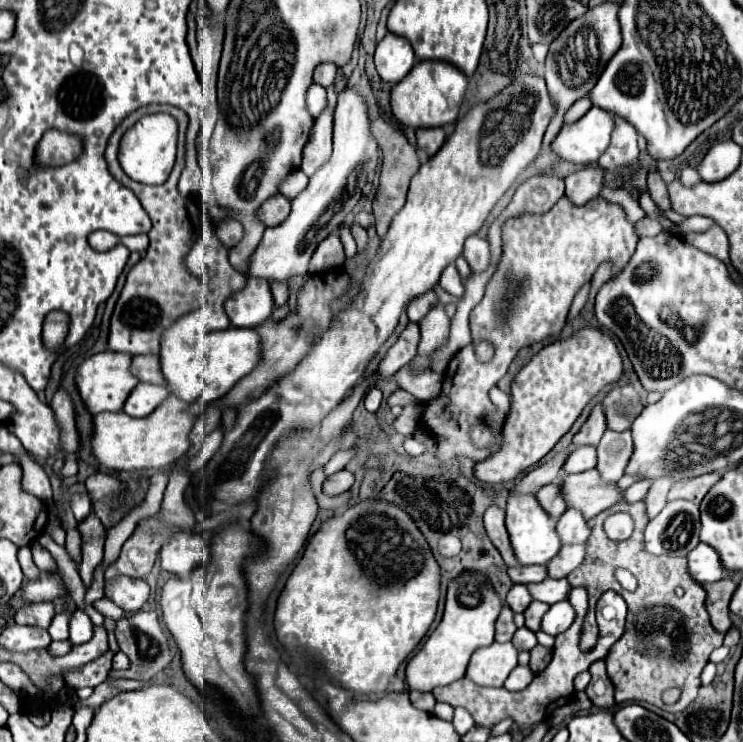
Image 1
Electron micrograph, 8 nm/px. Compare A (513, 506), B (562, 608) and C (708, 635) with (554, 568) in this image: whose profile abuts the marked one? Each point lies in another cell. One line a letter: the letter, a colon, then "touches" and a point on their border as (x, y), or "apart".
A: touches (554, 555)
B: apart
C: touches (580, 563)

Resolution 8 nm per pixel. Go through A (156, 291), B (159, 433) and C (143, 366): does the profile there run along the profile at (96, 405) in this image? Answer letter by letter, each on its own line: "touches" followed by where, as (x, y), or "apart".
A: touches (124, 352)
B: touches (108, 411)
C: touches (130, 371)

